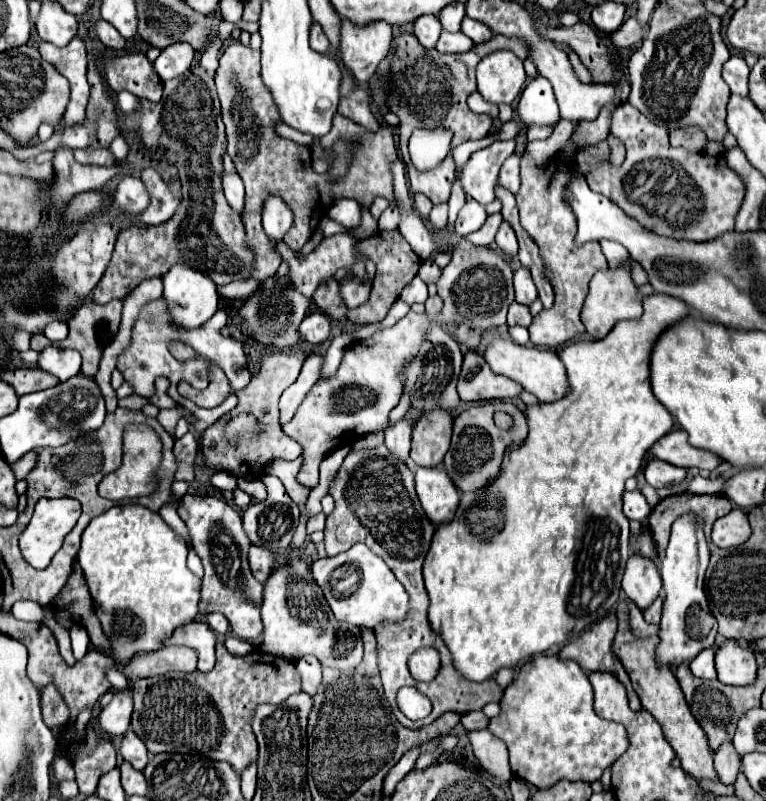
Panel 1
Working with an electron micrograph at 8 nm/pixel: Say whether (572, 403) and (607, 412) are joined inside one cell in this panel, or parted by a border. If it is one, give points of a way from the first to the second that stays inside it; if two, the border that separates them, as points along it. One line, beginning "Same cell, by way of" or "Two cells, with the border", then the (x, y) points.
Same cell, by way of (590, 404)

